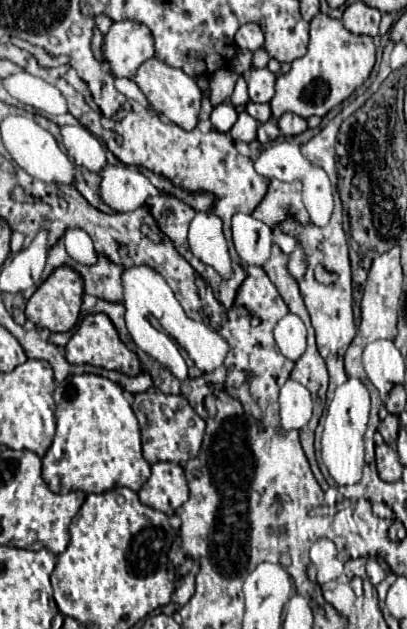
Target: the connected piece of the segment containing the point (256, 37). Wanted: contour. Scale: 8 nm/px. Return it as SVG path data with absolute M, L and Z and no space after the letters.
M245 24L235 34L235 44L247 50L259 50L263 46L263 30L257 24Z

